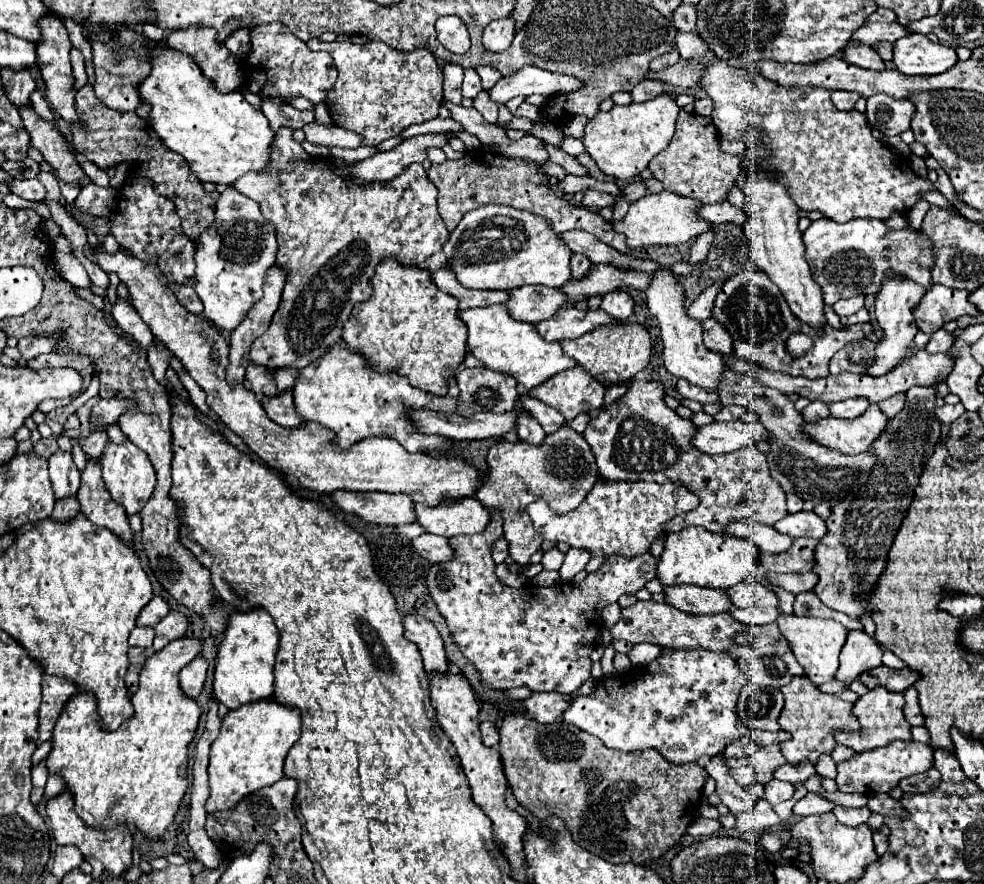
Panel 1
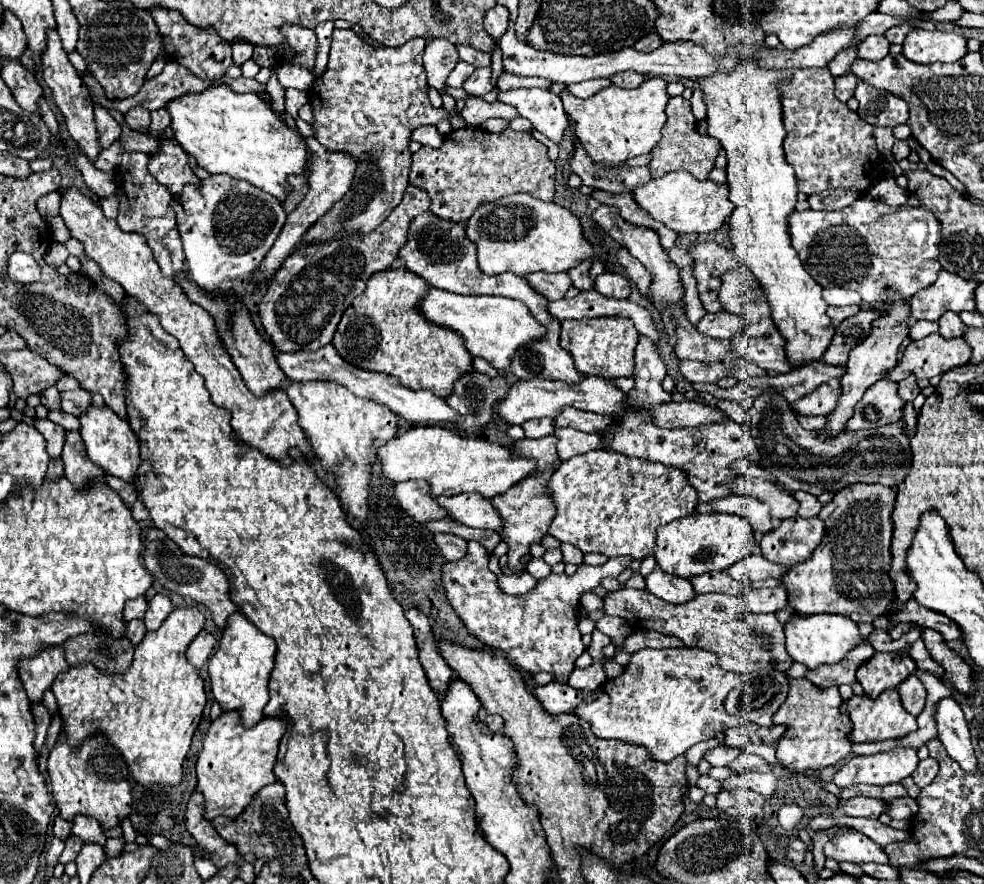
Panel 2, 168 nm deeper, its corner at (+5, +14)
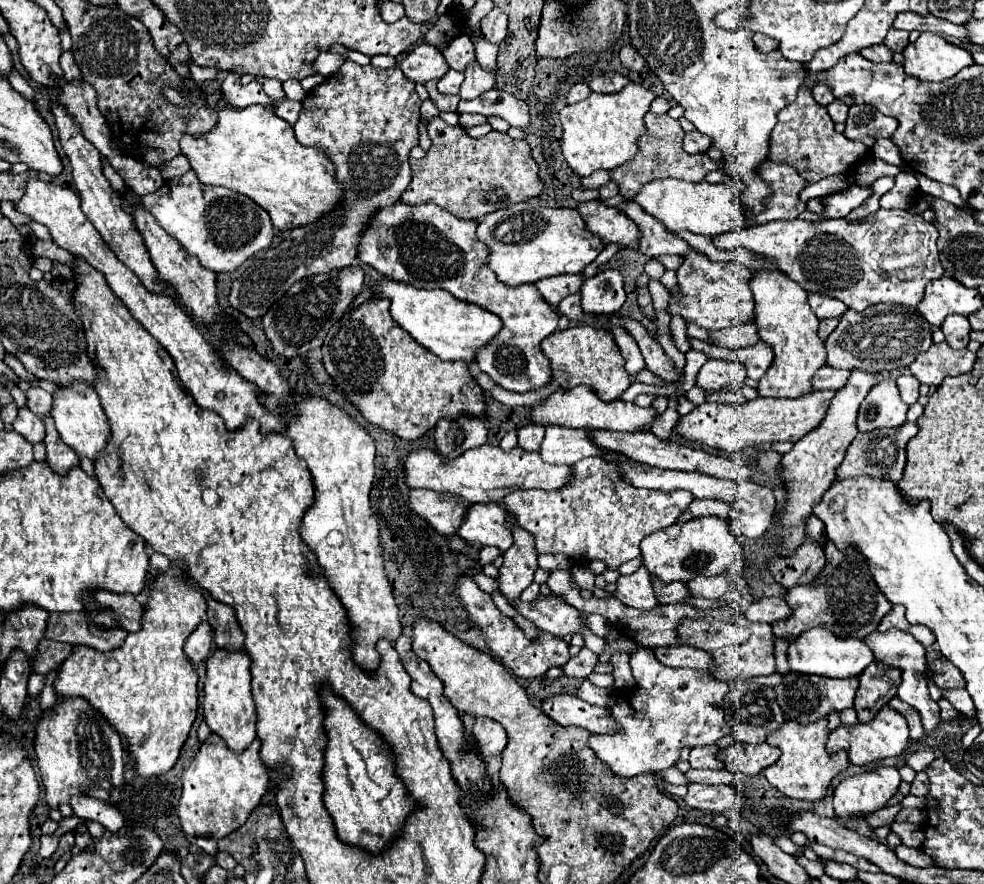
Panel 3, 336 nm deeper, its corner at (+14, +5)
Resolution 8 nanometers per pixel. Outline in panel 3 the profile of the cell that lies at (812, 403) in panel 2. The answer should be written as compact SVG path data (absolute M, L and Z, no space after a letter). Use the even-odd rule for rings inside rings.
M814 391L810 393L810 397L800 397L798 401L756 397L744 405L706 401L694 407L692 413L680 417L674 431L686 441L702 443L728 453L746 447L756 447L762 443L776 443L776 441L796 443L798 439L802 439L822 423L834 395L836 395L834 391Z

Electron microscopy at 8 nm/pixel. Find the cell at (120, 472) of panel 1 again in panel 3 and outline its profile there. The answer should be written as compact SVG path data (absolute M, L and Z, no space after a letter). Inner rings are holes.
M74 381L70 387L58 387L52 397L54 397L54 401L52 401L50 415L56 423L56 431L58 431L60 439L68 447L72 447L78 455L86 455L92 459L94 455L102 453L110 433L108 433L106 415L102 413L102 407L98 401L98 393L94 393L94 389L88 383Z

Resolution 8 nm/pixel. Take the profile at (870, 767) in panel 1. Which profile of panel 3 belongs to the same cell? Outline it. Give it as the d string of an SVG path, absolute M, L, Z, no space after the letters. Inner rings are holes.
M878 767L876 771L866 771L860 775L852 775L844 779L834 789L834 813L840 819L854 819L854 817L866 817L878 809L882 809L898 791L900 785L900 773L894 767Z

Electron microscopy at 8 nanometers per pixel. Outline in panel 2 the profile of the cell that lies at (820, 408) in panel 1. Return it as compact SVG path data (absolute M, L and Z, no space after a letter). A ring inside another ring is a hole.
M799 414L799 424L803 428L809 428L809 430L815 430L815 428L823 428L823 424L827 424L827 416L803 416Z

